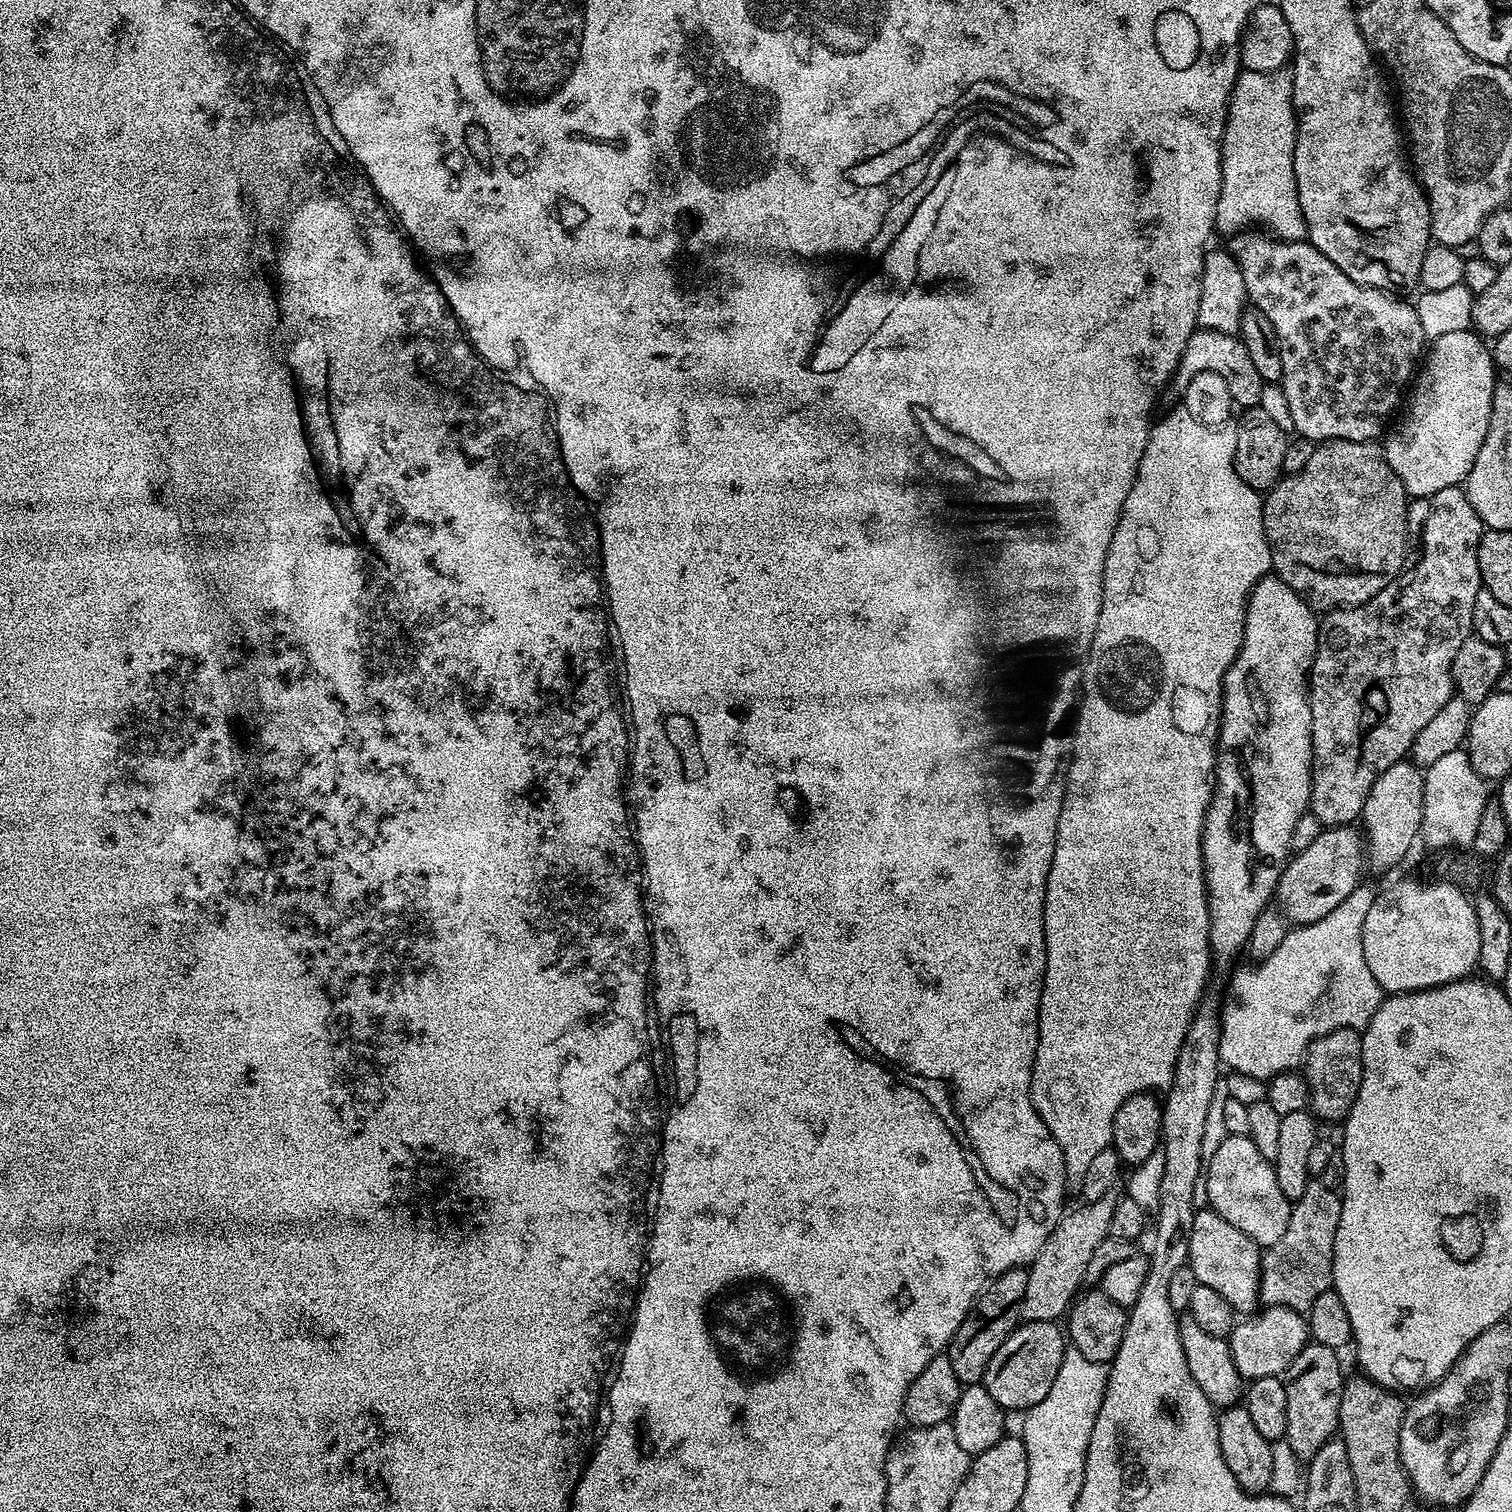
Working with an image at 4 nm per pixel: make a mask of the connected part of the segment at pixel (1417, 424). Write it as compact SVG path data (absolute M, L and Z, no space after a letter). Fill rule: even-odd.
M1454 330L1454 334L1442 334L1431 341L1407 393L1408 413L1397 422L1392 433L1387 433L1388 441L1383 441L1382 444L1386 462L1394 470L1394 474L1398 474L1409 497L1429 496L1438 494L1438 490L1463 485L1486 438L1497 379L1498 369L1489 345L1475 331Z

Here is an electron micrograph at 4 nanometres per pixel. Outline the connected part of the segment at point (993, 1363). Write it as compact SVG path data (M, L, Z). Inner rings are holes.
M1047 1320L1021 1323L998 1346L994 1358L990 1358L990 1366L986 1366L983 1378L984 1389L1005 1410L1032 1408L1042 1398L1046 1398L1050 1386L1054 1386L1054 1378L1058 1378L1058 1366L1062 1366L1062 1358L1066 1351L1066 1336L1059 1323Z

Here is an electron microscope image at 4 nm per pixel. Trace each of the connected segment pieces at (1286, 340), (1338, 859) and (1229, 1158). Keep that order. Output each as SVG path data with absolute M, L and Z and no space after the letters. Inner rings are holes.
M1245 230L1235 233L1231 240L1230 251L1242 272L1242 282L1246 282L1248 300L1255 308L1262 310L1262 314L1266 314L1266 318L1270 318L1270 326L1274 326L1274 334L1282 358L1282 378L1279 385L1284 389L1287 405L1290 406L1295 431L1299 435L1317 442L1321 440L1375 441L1376 435L1380 431L1382 431L1381 433L1385 431L1384 423L1387 422L1388 415L1395 410L1396 399L1399 398L1400 391L1402 391L1402 396L1406 385L1413 379L1414 369L1426 348L1422 322L1418 322L1415 307L1411 303L1407 304L1404 300L1395 300L1392 297L1395 295L1389 294L1387 291L1379 288L1365 288L1364 285L1354 282L1349 276L1342 274L1342 270L1338 270L1338 266L1334 266L1334 262L1330 262L1330 258L1326 258L1326 254L1318 251L1307 239L1277 238L1275 235L1265 234L1260 230Z
M1328 826L1318 834L1318 838L1314 838L1313 844L1295 853L1284 865L1274 900L1280 913L1293 925L1313 924L1318 922L1318 918L1326 918L1330 910L1338 910L1354 889L1361 887L1360 875L1363 872L1366 872L1366 840L1361 829L1356 826Z
M1226 1136L1214 1155L1206 1160L1202 1187L1208 1195L1211 1211L1226 1218L1230 1226L1242 1230L1242 1234L1261 1249L1274 1246L1274 1242L1286 1234L1293 1201L1282 1194L1275 1167L1265 1156L1258 1154L1258 1146L1254 1146L1249 1136Z

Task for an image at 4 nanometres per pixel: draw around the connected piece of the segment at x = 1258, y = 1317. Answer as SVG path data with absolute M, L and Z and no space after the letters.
M1286 1306L1265 1307L1241 1320L1244 1320L1241 1324L1240 1321L1233 1323L1232 1333L1226 1339L1238 1374L1248 1382L1267 1376L1283 1377L1290 1362L1310 1342L1307 1319Z

